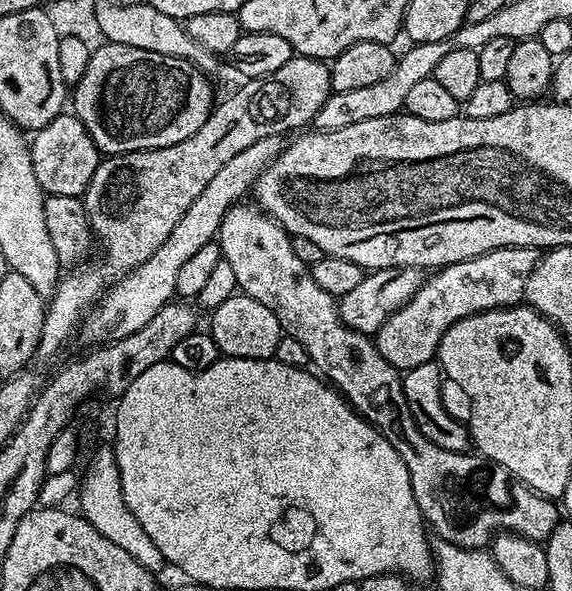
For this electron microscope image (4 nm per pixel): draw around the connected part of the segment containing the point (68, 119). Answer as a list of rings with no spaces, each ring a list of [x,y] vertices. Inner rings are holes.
[[[62,112],[51,120],[42,130],[32,135],[31,160],[35,168],[35,180],[39,180],[46,195],[71,196],[81,198],[85,189],[91,184],[91,176],[95,176],[95,168],[102,160],[102,153],[97,149],[95,140],[83,128],[81,121],[72,112]]]

